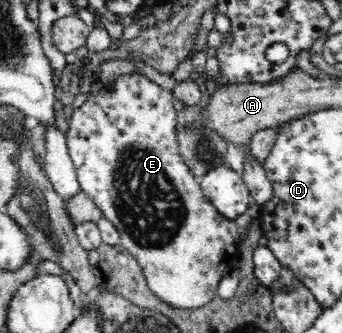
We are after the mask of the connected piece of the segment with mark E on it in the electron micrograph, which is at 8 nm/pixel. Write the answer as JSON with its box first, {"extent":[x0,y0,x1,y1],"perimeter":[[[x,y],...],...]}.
{"extent":[65,71,241,309],"perimeter":[[[139,71],[120,75],[107,84],[99,83],[97,89],[95,87],[93,90],[90,90],[88,94],[77,102],[76,107],[72,110],[69,128],[66,130],[65,137],[67,138],[70,158],[72,163],[74,163],[74,169],[76,169],[80,190],[94,201],[94,207],[98,207],[102,211],[102,216],[110,219],[112,225],[116,227],[120,235],[121,245],[125,246],[139,262],[150,290],[164,302],[170,304],[170,306],[186,309],[198,308],[210,302],[217,295],[220,280],[231,270],[238,267],[237,263],[241,260],[238,250],[241,244],[241,230],[234,220],[230,220],[223,214],[220,214],[220,211],[210,201],[206,200],[206,195],[201,194],[198,179],[184,162],[179,151],[177,139],[177,109],[174,108],[172,103],[175,99],[171,89],[156,84]]]}

